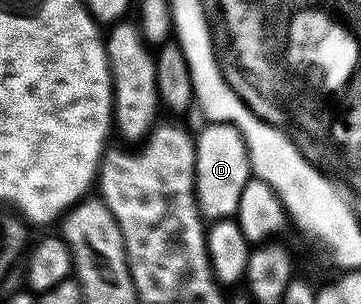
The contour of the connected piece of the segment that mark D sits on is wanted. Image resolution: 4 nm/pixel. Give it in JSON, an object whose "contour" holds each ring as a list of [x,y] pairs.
{"contour":[[[212,122],[195,138],[195,198],[207,220],[231,220],[239,213],[241,192],[251,174],[247,145],[230,122]]]}

